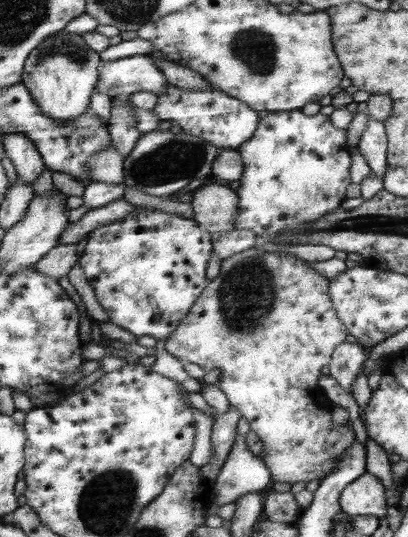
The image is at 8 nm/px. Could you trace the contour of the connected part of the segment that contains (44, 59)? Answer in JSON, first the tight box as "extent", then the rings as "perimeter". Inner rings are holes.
{"extent":[22,31,103,122],"perimeter":[[[60,31],[55,35],[47,36],[40,46],[31,52],[25,64],[22,82],[28,87],[32,98],[39,103],[40,110],[44,114],[55,118],[58,122],[75,122],[91,110],[90,102],[98,86],[103,64],[101,54],[92,50],[81,34]]]}

